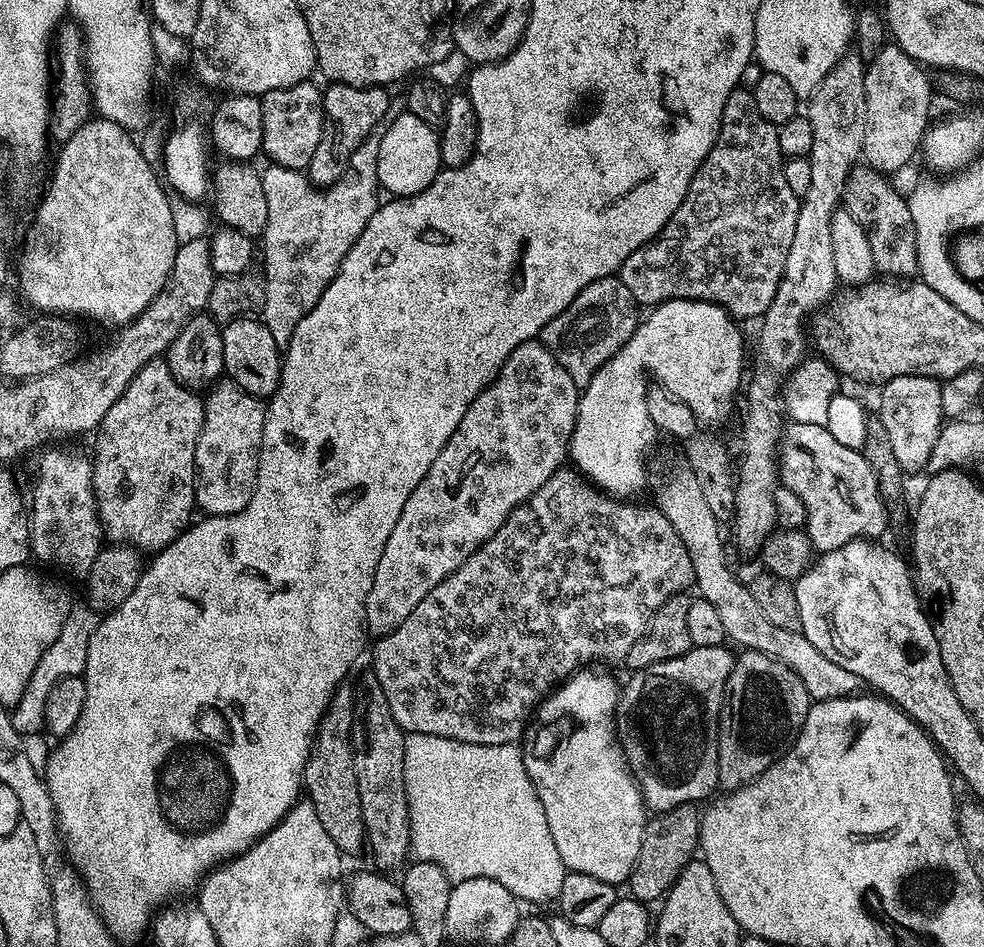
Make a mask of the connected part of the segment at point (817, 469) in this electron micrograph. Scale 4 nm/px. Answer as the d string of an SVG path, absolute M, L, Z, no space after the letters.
M792 422L785 427L784 434L780 437L778 480L783 487L794 490L794 494L802 498L808 519L806 525L808 540L817 553L823 554L830 550L838 550L855 540L880 538L876 536L882 535L888 528L890 508L882 498L876 472L870 466L867 456L861 449L842 446L825 426Z

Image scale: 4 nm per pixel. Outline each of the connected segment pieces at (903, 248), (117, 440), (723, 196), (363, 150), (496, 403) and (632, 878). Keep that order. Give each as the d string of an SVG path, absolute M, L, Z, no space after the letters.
M857 163L848 176L848 189L844 191L843 203L846 211L858 218L862 230L866 230L866 238L870 238L877 273L888 278L912 278L920 270L914 218L910 215L905 193L900 193L888 180L891 179L885 173L868 167L867 163Z
M164 358L146 362L146 366L134 374L130 386L126 386L118 402L106 410L99 428L94 432L96 453L91 453L90 459L92 489L100 524L105 537L113 545L155 554L177 540L181 532L189 527L192 512L197 511L196 443L203 421L203 399L193 389L179 384Z
M737 86L730 94L730 98L726 98L726 110L722 110L718 138L714 142L710 154L694 174L682 206L678 206L678 210L674 210L674 218L670 218L670 222L666 222L663 230L649 244L644 244L638 250L634 250L634 254L630 254L630 258L626 258L626 262L619 270L618 279L624 283L626 290L630 290L630 294L634 294L637 305L655 306L665 304L668 300L705 300L722 306L732 317L739 318L741 321L752 319L755 321L757 318L763 317L770 302L774 302L774 294L778 290L778 282L782 278L782 270L786 266L786 254L790 254L790 242L794 242L794 226L798 226L798 210L801 202L801 197L796 196L793 190L790 190L789 183L786 182L786 176L783 173L786 160L780 155L776 129L777 125L766 122L766 118L762 118L762 113L758 111L758 106L754 103L754 94L747 87Z
M384 122L374 126L366 142L362 142L362 146L354 150L354 158L350 158L342 178L338 178L338 182L329 184L326 188L317 188L299 168L272 164L268 169L260 172L262 189L269 210L266 228L262 235L262 242L264 242L262 319L270 330L274 342L282 350L288 347L290 338L294 334L294 326L298 326L298 322L302 322L302 318L306 318L306 314L314 310L318 298L322 298L326 286L330 286L334 274L338 274L340 263L344 261L346 254L350 254L350 246L358 242L358 234L366 230L366 222L374 218L376 209L382 203L382 189L378 178L378 146L380 137L386 134L387 129L387 123Z
M527 340L522 346L518 346L518 350L514 350L514 354L510 354L510 358L506 360L500 373L496 375L496 381L474 400L470 410L466 410L466 418L462 418L462 422L458 422L458 430L454 430L454 434L450 434L450 442L446 442L446 446L442 446L442 454L438 454L438 458L434 458L434 466L430 466L430 470L426 470L426 478L422 478L422 482L418 482L414 494L410 494L410 498L406 501L406 506L402 509L402 514L394 526L394 531L390 534L390 539L386 541L386 550L382 550L382 559L378 562L378 570L374 570L374 586L370 586L370 594L366 598L366 610L364 611L364 623L371 635L373 632L373 637L389 636L391 632L398 630L398 626L402 626L402 622L406 622L406 618L410 618L414 606L418 606L418 602L422 602L422 598L426 598L426 594L430 594L430 590L434 590L434 586L438 586L438 582L442 582L447 576L458 571L462 562L466 562L466 558L470 558L470 554L479 550L500 529L502 522L506 522L508 515L523 500L530 499L534 490L541 488L569 459L568 443L574 434L580 393L581 389L576 387L574 378L570 374L566 374L564 367L557 362L554 354L550 354L546 345L536 340Z
M695 803L683 804L665 812L655 813L645 823L642 834L642 846L638 850L638 858L634 862L632 872L626 881L631 899L645 902L663 901L674 886L678 874L697 855L700 847L701 809Z

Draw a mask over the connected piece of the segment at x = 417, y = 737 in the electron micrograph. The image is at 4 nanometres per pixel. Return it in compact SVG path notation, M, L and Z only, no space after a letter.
M413 732L405 735L404 789L408 803L410 852L416 860L442 866L452 884L466 882L466 878L494 878L494 882L502 882L502 886L525 905L559 901L566 869L558 846L554 846L546 810L542 810L530 774L526 774L524 750L519 743L486 746L434 734Z

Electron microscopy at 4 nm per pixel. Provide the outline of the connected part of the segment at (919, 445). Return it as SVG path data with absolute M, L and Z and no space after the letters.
M903 376L887 380L879 392L878 418L882 426L886 426L886 438L890 438L890 450L894 450L894 458L898 458L900 471L923 473L928 461L937 455L936 443L946 423L941 381L935 376Z

